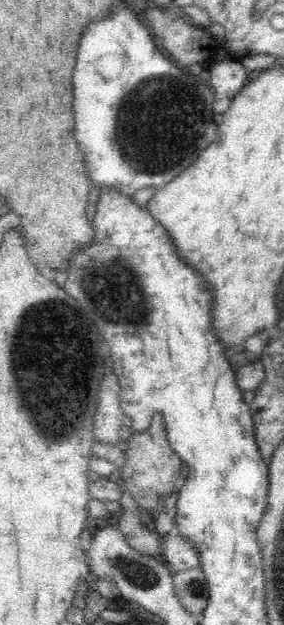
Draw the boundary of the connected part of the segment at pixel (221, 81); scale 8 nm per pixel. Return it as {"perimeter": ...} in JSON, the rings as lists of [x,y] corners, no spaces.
{"perimeter":[[[218,60],[209,67],[211,88],[215,93],[213,111],[223,113],[231,105],[232,98],[244,87],[250,74],[242,63]]]}

